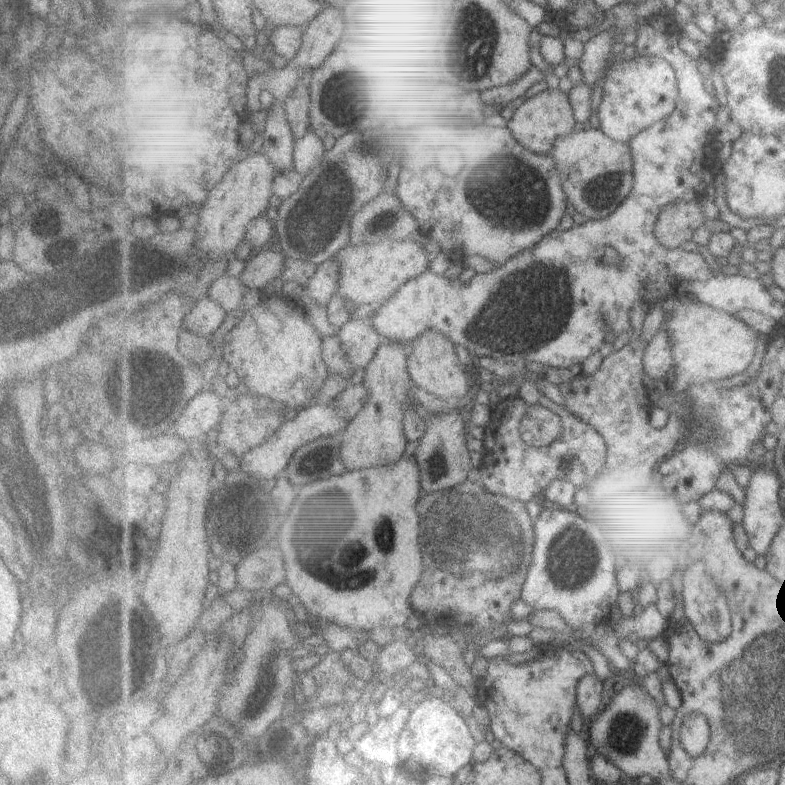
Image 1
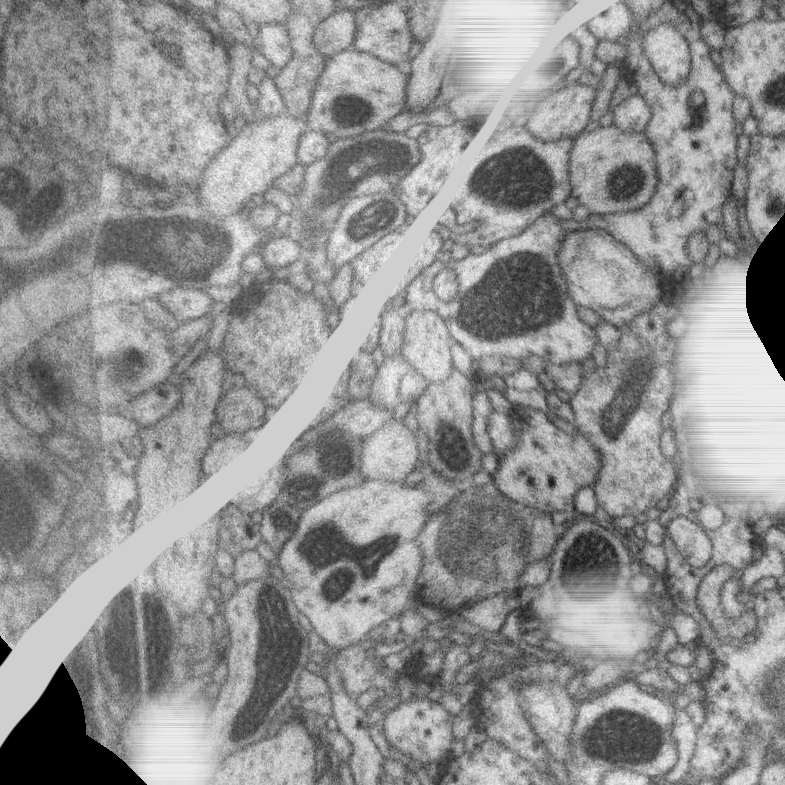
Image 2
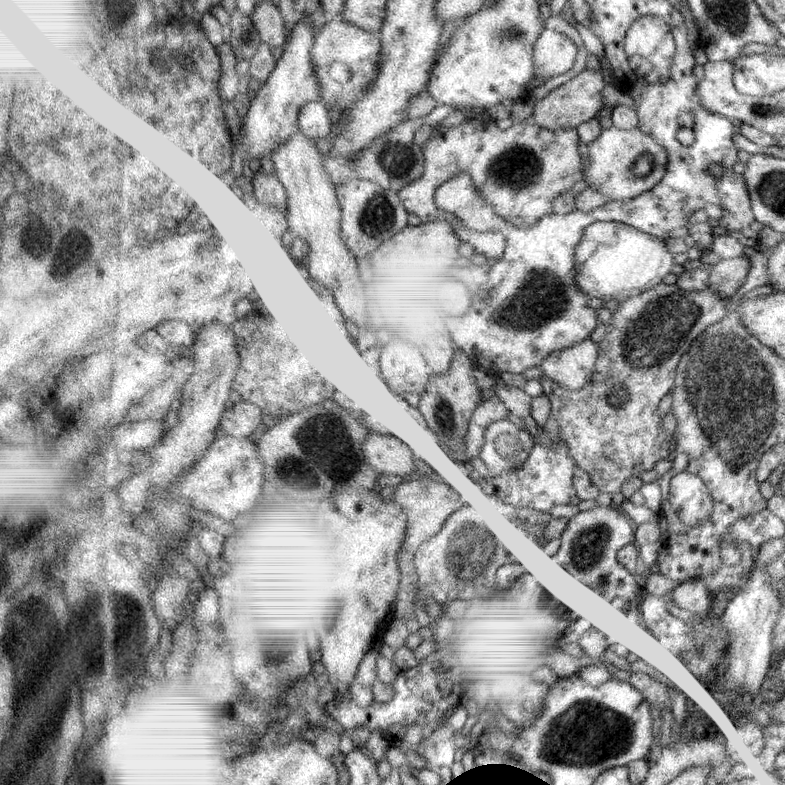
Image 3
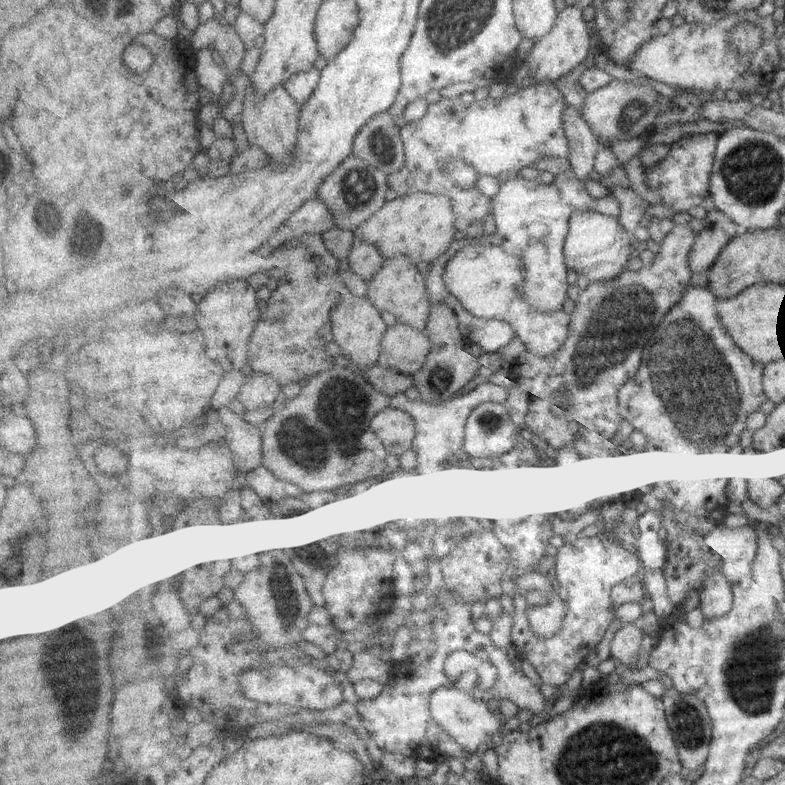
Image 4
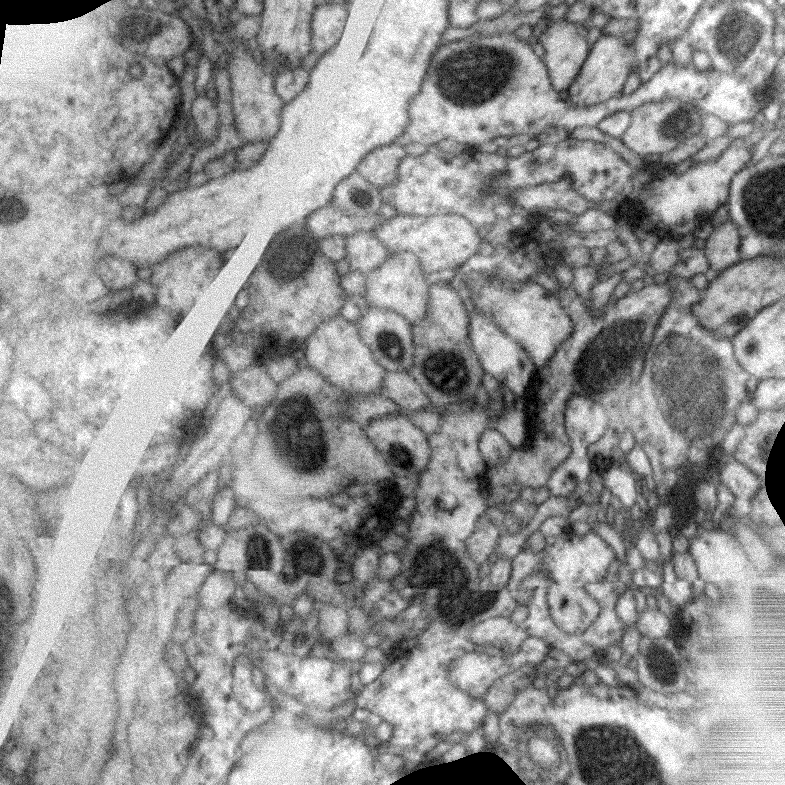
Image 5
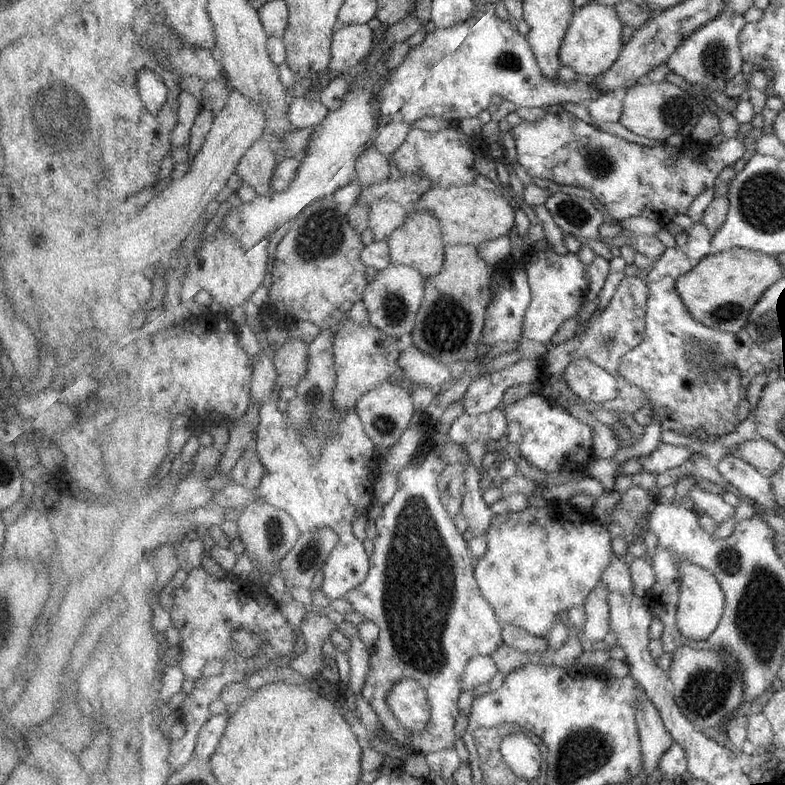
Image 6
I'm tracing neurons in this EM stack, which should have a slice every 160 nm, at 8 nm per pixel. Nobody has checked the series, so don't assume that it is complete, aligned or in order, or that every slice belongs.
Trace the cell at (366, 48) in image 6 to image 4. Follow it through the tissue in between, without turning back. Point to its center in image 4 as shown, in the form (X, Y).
(337, 20)

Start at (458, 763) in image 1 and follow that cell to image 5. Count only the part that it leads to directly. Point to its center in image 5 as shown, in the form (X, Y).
(475, 671)

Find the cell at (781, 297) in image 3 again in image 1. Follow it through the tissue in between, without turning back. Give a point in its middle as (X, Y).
(709, 345)

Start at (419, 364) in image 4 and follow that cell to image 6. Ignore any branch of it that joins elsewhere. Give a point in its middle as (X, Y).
(395, 294)

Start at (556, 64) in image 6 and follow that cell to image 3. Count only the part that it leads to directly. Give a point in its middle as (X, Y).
(555, 53)

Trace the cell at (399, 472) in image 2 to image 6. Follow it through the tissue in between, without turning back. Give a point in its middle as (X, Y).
(387, 412)

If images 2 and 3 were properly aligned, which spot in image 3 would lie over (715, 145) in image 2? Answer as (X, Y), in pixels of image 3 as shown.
(711, 149)

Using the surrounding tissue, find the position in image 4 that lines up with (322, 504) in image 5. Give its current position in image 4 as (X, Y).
(325, 491)

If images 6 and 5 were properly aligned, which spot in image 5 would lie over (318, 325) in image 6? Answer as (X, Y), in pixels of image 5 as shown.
(303, 342)

